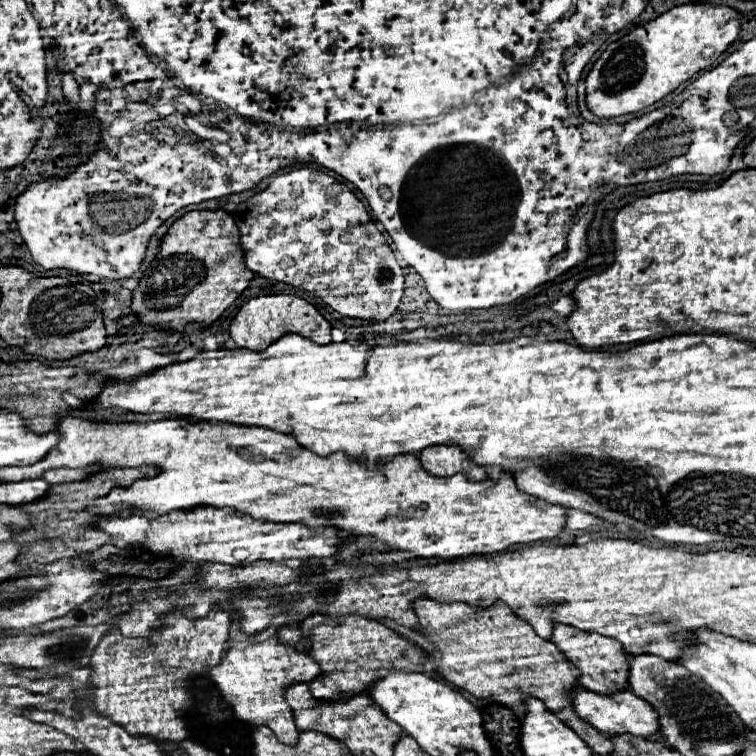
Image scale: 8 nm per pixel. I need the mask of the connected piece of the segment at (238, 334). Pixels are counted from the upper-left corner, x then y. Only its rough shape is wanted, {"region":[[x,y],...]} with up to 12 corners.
{"region":[[295,295],[249,299],[229,331],[263,351],[287,333],[331,343],[331,325]]}

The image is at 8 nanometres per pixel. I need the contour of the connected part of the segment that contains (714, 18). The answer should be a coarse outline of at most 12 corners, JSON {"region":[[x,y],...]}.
{"region":[[673,7],[585,79],[601,119],[637,113],[727,51],[735,9]]}

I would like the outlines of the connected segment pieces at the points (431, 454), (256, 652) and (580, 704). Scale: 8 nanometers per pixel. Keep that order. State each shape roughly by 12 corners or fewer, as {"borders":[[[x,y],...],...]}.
{"borders":[[[427,447],[423,467],[435,477],[465,473],[483,479],[483,467],[461,447]],[[279,643],[235,645],[211,679],[237,717],[293,715],[285,689],[321,667]],[[571,691],[577,715],[605,735],[651,739],[659,715],[633,691]]]}

